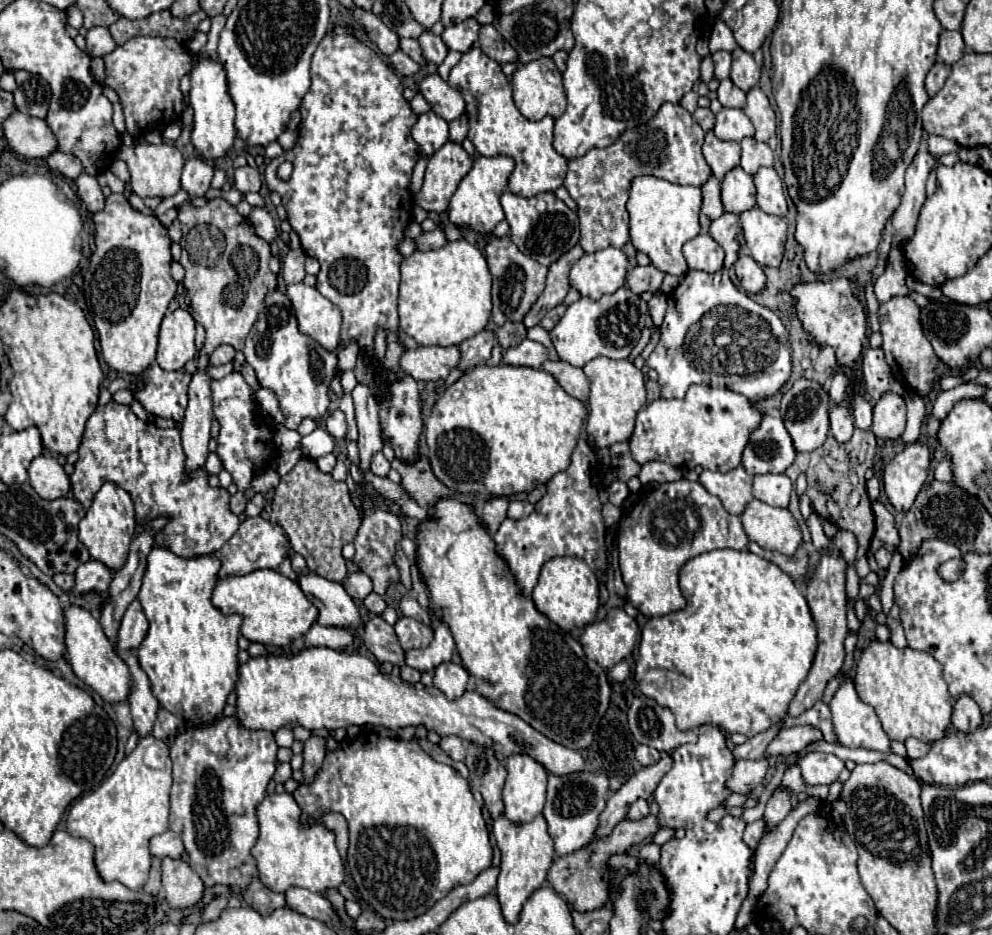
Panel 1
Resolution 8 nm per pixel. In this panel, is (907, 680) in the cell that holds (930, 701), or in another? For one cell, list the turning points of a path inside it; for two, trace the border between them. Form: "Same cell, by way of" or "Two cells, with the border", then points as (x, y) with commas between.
Same cell, by way of (931, 700)

